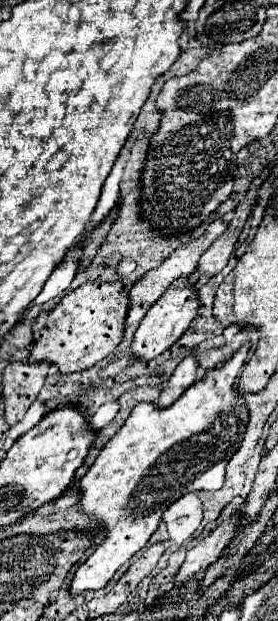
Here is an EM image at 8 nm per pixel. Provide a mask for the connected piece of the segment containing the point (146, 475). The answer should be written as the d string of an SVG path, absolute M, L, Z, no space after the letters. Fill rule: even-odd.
M251 343L239 347L239 351L229 357L221 369L211 369L201 377L197 383L193 383L173 405L169 407L155 407L153 403L137 403L121 427L121 431L101 449L97 461L87 471L87 475L79 481L83 497L81 497L81 509L89 515L101 521L107 529L107 537L101 545L93 549L89 559L79 565L73 583L71 593L79 595L87 589L103 589L115 571L131 559L139 549L145 547L149 537L155 533L163 511L175 503L179 497L191 491L217 491L225 483L225 467L231 455L239 449L245 429L247 429L247 405L243 403L243 397L237 389L233 389L233 383L239 377L239 369L243 367Z

